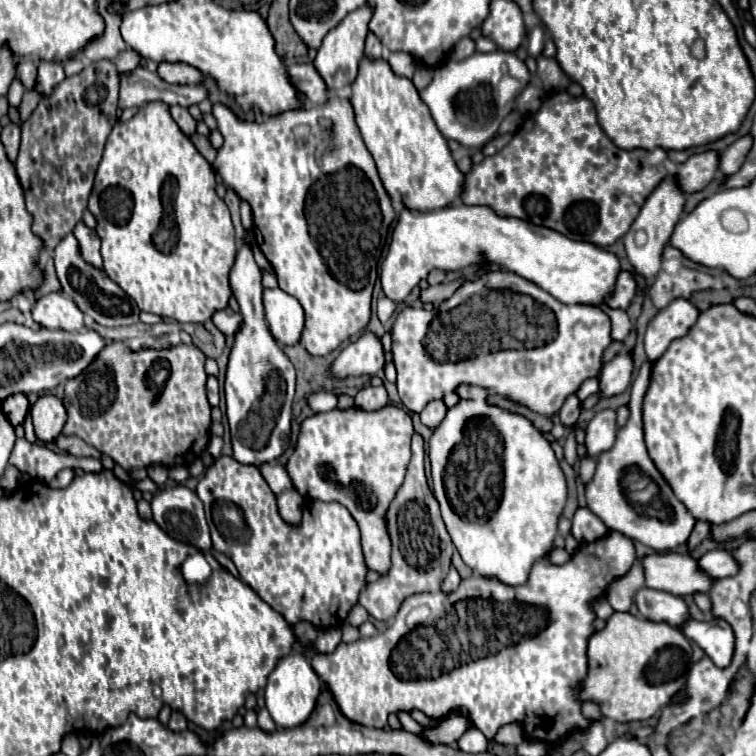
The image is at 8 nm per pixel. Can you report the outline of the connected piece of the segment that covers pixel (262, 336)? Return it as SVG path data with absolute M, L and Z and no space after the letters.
M245 245L237 251L229 283L239 303L243 323L235 335L225 375L226 416L229 417L235 459L247 465L261 465L265 461L275 461L287 447L283 435L291 431L295 369L267 327L261 303L261 269L255 265L251 249Z

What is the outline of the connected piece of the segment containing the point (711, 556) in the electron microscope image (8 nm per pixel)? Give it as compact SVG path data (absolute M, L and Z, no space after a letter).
M709 551L699 559L699 571L707 577L721 579L737 573L737 565L727 551Z

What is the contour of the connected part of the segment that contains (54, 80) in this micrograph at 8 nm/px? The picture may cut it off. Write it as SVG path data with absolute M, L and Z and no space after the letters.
M39 61L39 81L37 91L47 95L55 85L59 85L65 79L63 65L57 61Z

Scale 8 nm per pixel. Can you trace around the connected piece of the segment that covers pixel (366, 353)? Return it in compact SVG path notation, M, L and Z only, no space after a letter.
M365 331L357 341L349 343L341 351L341 355L333 363L335 377L359 377L359 375L375 375L385 365L385 349L381 339Z

